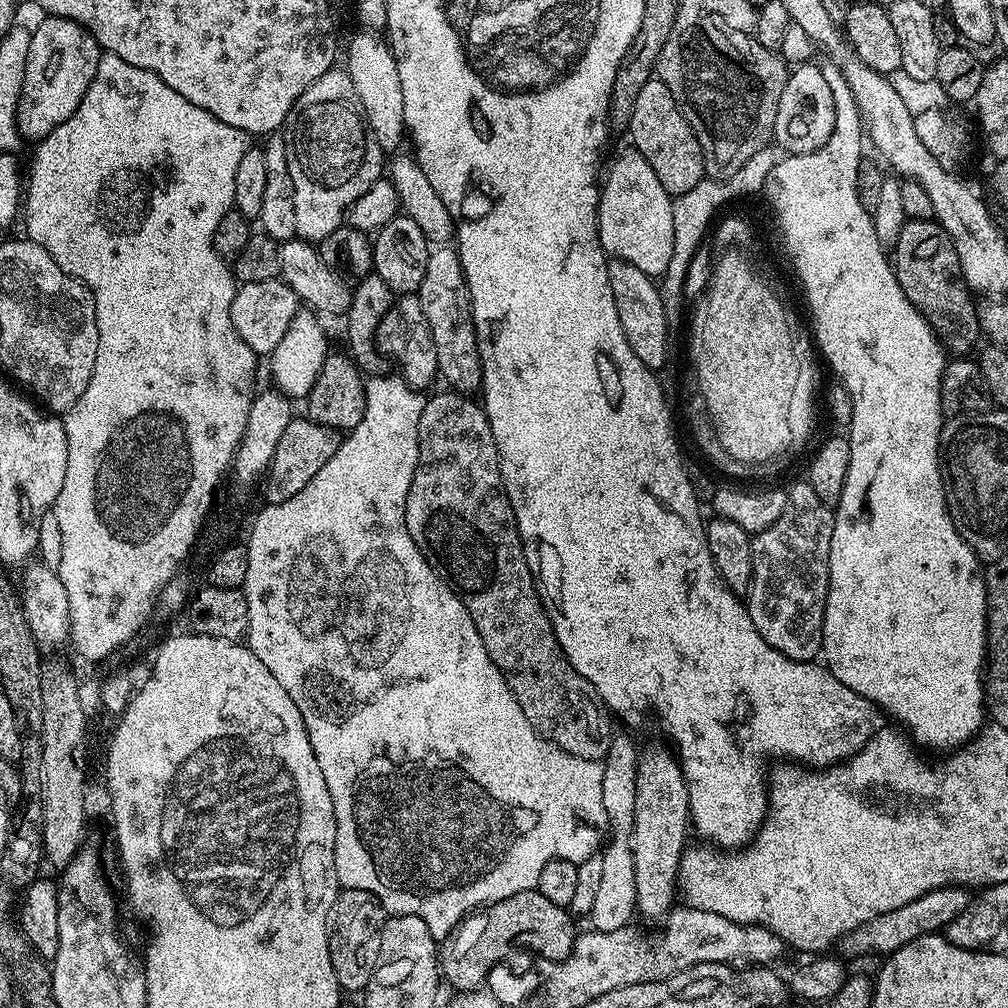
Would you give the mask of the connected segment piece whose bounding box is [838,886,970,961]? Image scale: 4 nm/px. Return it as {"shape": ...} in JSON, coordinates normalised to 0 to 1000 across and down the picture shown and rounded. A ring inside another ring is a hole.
{"shape":[[[950,879],[920,885],[915,891],[899,895],[899,899],[891,899],[891,903],[871,907],[871,911],[863,911],[863,915],[855,915],[851,920],[833,929],[832,947],[842,953],[849,952],[852,948],[884,949],[885,945],[905,937],[912,929],[930,926],[959,900],[961,892],[961,886]]]}

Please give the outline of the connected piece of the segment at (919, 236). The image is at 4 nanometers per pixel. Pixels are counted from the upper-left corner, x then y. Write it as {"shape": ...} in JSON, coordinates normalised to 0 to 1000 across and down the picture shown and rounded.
{"shape":[[[928,217],[901,218],[889,241],[887,253],[889,253],[889,258],[887,254],[887,269],[891,276],[891,284],[897,289],[901,299],[913,309],[915,315],[919,315],[934,345],[944,355],[963,354],[973,340],[971,337],[974,337],[972,311],[970,302],[964,299],[965,291],[956,278],[950,248],[946,248],[946,240],[942,232],[938,232],[938,228],[935,223],[929,221]]]}

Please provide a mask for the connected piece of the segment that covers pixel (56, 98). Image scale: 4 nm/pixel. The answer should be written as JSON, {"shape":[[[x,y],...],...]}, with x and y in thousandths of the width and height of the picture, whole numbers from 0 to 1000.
{"shape":[[[50,15],[43,19],[40,25],[32,28],[30,54],[26,54],[25,76],[16,107],[19,134],[31,141],[45,139],[77,109],[101,55],[99,43],[77,22]]]}

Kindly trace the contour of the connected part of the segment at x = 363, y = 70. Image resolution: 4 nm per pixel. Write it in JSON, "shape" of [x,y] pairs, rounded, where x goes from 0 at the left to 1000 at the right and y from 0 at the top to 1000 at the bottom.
{"shape":[[[353,36],[345,48],[345,64],[343,70],[351,81],[351,89],[359,97],[361,119],[371,133],[375,145],[382,153],[394,150],[397,142],[402,142],[401,106],[399,105],[399,77],[395,77],[395,65],[390,51],[380,48],[373,40],[364,40]]]}

